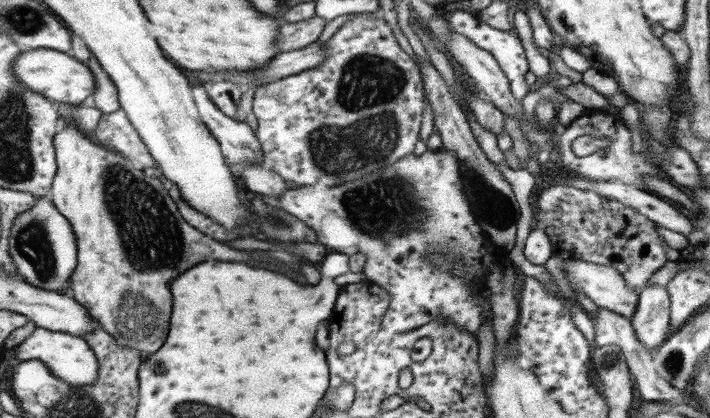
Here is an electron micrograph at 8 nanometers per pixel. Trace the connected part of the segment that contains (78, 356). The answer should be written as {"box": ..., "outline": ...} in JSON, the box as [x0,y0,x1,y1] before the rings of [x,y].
{"box":[13,327,99,385],"outline":[[[36,327],[32,334],[29,334],[13,349],[15,350],[13,362],[40,359],[47,364],[56,377],[64,379],[67,383],[89,385],[96,380],[99,364],[94,351],[84,337]]]}

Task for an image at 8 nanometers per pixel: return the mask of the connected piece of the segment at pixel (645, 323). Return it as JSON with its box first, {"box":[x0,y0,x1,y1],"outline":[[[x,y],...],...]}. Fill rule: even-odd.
{"box":[631,285,669,349],"outline":[[[648,285],[639,291],[639,299],[631,323],[637,339],[646,347],[656,349],[666,340],[669,327],[669,294],[665,286]]]}

